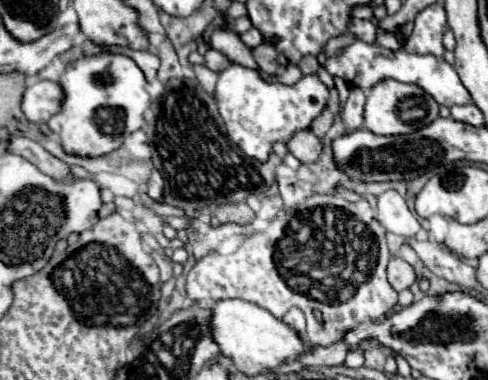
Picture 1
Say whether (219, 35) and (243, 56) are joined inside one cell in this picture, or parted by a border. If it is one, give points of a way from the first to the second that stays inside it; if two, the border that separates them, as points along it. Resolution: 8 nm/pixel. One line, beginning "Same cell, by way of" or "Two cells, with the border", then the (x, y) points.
Same cell, by way of (231, 47)

